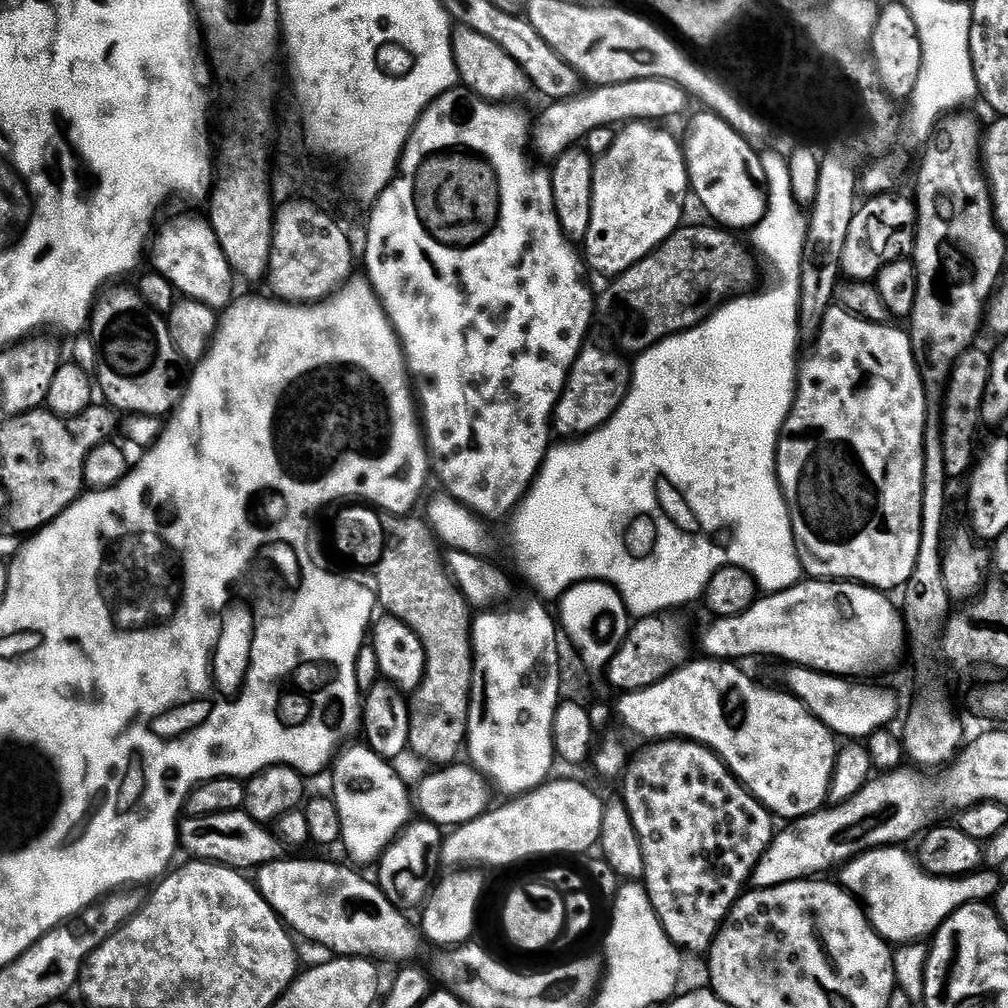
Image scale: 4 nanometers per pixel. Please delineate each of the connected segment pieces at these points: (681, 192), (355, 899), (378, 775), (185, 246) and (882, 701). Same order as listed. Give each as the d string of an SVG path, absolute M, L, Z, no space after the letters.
M632 122L627 126L621 127L617 131L614 146L610 146L610 150L606 150L606 154L602 154L594 163L594 198L592 199L592 209L590 210L590 230L586 230L582 241L582 256L586 261L587 267L591 271L593 268L600 276L608 276L607 278L621 276L623 272L630 270L630 266L634 266L639 260L650 255L659 244L666 242L666 238L670 238L676 233L677 228L681 227L683 220L680 219L684 216L684 199L690 196L688 164L684 160L681 141L679 139L676 141L670 133L663 132L660 128L663 127L657 126L652 122Z
M281 858L259 869L258 887L268 905L297 937L305 936L329 948L329 953L337 957L393 960L396 966L412 962L422 945L421 929L417 925L415 928L404 917L407 915L393 906L379 883L371 884L356 873L359 871L355 867L347 867L328 860Z
M348 746L337 755L331 765L332 789L330 795L338 806L338 818L342 818L342 848L348 851L353 865L375 865L396 840L396 837L413 823L414 796L404 785L389 761L383 760L367 746Z
M200 216L174 217L152 244L151 267L171 282L181 297L217 310L227 310L234 303L238 277L232 271L226 254L222 254L218 234L214 234L211 223L205 217L204 220Z
M792 666L787 669L788 684L787 691L802 700L809 712L812 712L829 728L830 731L836 733L840 738L851 738L853 741L860 742L865 738L869 738L875 731L887 729L892 723L891 720L896 715L899 717L902 712L902 704L900 708L900 700L888 688L879 688L876 682L857 682L852 678L843 676L831 676L829 672L813 672L810 668L801 668Z

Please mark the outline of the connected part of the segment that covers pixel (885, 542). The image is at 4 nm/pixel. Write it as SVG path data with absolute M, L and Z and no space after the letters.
M839 306L829 308L826 318L822 318L820 335L815 337L812 357L803 361L798 372L796 401L780 432L776 447L776 476L788 503L788 513L792 519L792 532L800 553L803 571L817 580L846 580L857 584L867 584L870 588L892 590L903 589L914 574L918 562L918 550L922 542L922 490L924 489L924 431L928 421L928 394L912 353L912 338L907 331L891 328L891 323L871 324Z

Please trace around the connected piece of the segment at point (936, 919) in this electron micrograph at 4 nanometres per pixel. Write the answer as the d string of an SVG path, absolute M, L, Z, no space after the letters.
M900 846L872 848L839 869L839 883L860 901L872 928L892 946L924 942L952 913L967 904L988 902L1002 883L999 871L977 870L959 878L932 876L917 864L917 857Z

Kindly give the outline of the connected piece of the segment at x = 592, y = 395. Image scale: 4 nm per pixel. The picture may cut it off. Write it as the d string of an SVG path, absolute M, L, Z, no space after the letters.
M585 343L581 348L568 375L564 393L556 403L554 428L564 438L587 436L595 428L601 428L620 409L632 384L632 364L624 361L625 357L619 351L611 352L592 343Z

